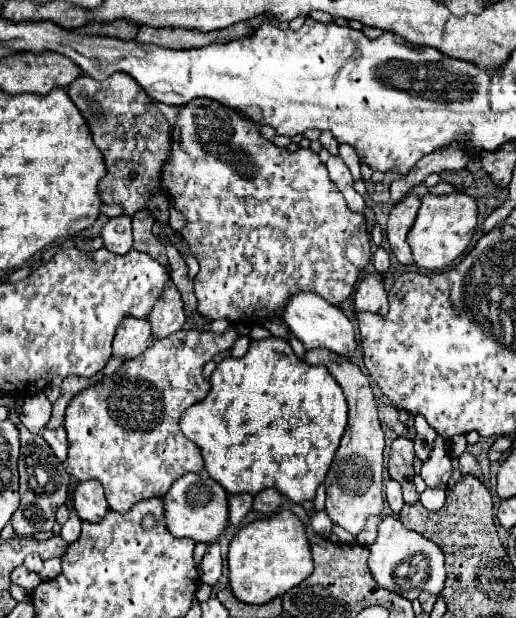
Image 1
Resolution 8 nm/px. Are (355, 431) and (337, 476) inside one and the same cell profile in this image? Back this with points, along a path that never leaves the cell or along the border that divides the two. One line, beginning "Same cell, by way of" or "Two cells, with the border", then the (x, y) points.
Same cell, by way of (352, 446)

